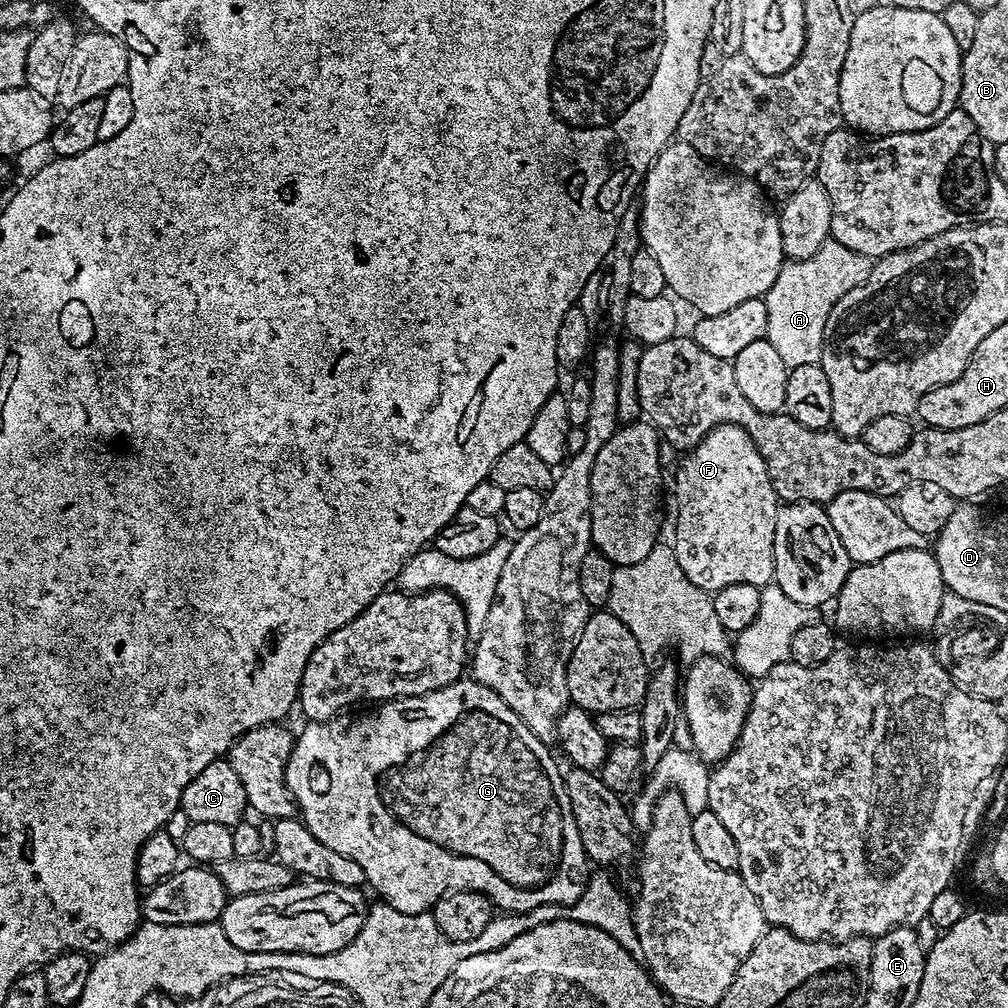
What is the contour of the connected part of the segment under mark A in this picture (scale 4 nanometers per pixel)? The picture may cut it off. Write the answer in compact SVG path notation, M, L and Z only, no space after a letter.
M829 238L809 257L788 260L782 265L778 278L774 278L774 286L770 286L762 299L768 315L766 338L778 350L788 369L820 363L830 310L842 294L850 294L854 286L862 286L870 278L873 263L873 257L858 254L858 250L849 250L842 242Z

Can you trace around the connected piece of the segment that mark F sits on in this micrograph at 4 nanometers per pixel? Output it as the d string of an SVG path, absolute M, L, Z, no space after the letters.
M717 424L705 434L700 441L683 453L680 465L676 468L676 544L674 551L678 558L678 566L682 566L682 574L694 582L703 592L715 594L726 586L734 586L734 582L746 582L750 586L764 588L765 585L773 583L776 571L774 570L774 522L780 509L778 497L774 486L770 482L770 474L766 470L766 462L762 454L758 454L758 446L750 438L750 434L744 428L736 424Z

